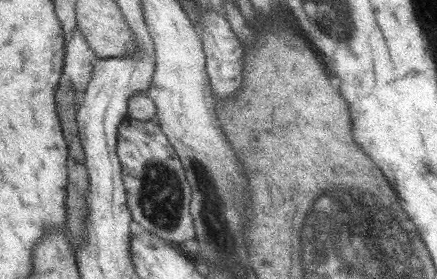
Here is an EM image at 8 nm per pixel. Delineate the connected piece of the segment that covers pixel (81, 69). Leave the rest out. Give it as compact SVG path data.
M75 25L74 38L67 48L65 74L70 77L76 95L84 97L95 62L99 58Z

